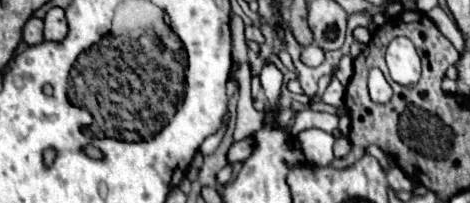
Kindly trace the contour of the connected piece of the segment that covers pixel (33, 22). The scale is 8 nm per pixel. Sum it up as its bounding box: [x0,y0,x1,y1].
[23,18,43,46]

